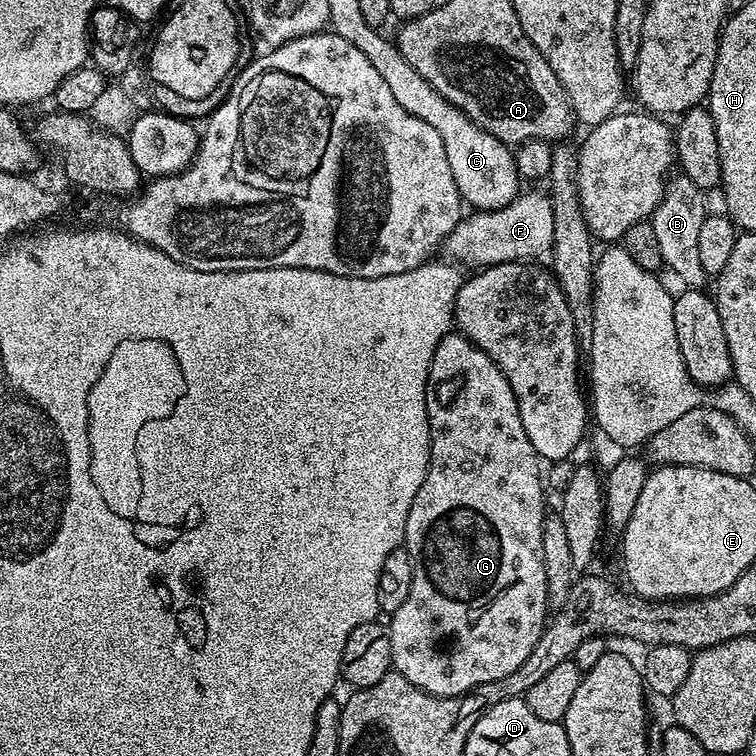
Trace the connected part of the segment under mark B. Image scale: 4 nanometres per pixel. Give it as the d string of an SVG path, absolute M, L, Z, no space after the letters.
M683 174L673 175L665 183L662 198L650 217L658 241L658 250L662 253L663 267L665 269L669 268L681 280L681 285L698 289L703 289L705 287L704 283L709 283L710 280L706 270L702 270L702 262L698 258L698 237L702 231L704 217L709 215L710 212L710 208L704 205L704 196L706 196L705 189L694 186L694 182L690 182L690 178L686 178Z

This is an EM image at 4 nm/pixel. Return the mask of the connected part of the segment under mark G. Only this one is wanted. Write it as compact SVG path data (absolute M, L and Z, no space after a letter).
M449 334L438 342L438 350L434 350L434 358L428 371L428 389L426 390L426 410L430 426L430 462L426 470L426 478L422 486L418 486L418 494L414 494L414 502L410 506L410 514L406 518L403 547L408 549L412 560L412 581L410 595L406 602L391 613L386 627L390 634L392 647L392 666L414 686L418 686L429 696L447 698L463 696L473 690L483 689L485 684L498 678L506 678L506 674L514 674L526 658L530 658L530 650L538 646L538 638L542 634L546 621L550 616L548 595L546 594L546 570L542 562L542 522L546 515L544 509L544 492L546 484L542 479L542 461L537 456L534 446L530 446L530 438L526 434L526 426L522 426L522 414L518 414L518 402L514 398L514 390L510 390L510 382L502 374L502 370L478 346L459 334Z

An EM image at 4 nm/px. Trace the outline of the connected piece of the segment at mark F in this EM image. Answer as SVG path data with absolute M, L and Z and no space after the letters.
M545 192L519 193L512 202L498 211L475 211L456 224L444 240L442 248L458 264L474 266L473 269L500 264L526 262L547 255L552 248L554 236L554 212L552 199Z

